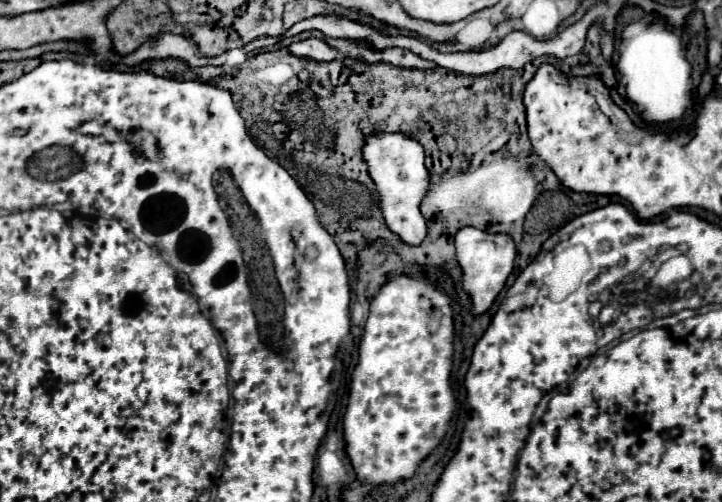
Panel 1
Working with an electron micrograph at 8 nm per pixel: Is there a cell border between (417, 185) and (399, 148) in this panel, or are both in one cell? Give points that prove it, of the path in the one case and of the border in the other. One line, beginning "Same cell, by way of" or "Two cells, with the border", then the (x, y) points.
Same cell, by way of (411, 166)

